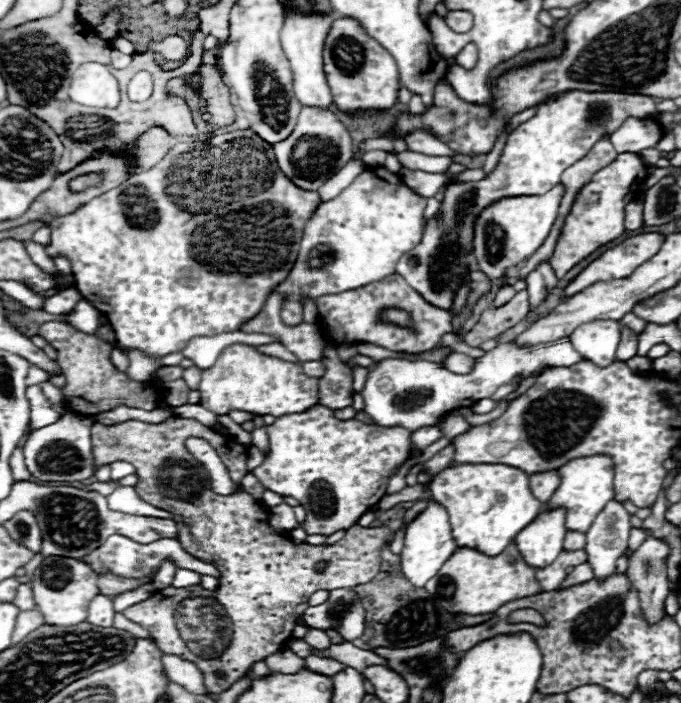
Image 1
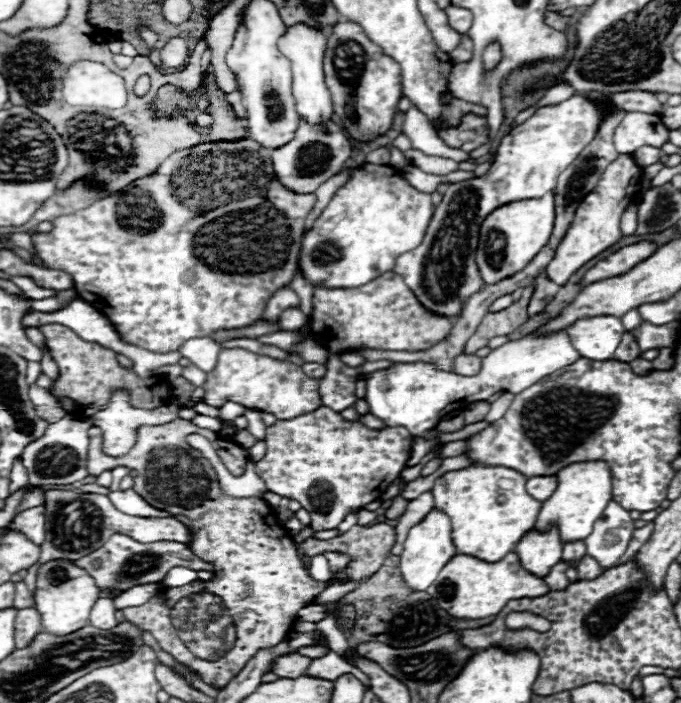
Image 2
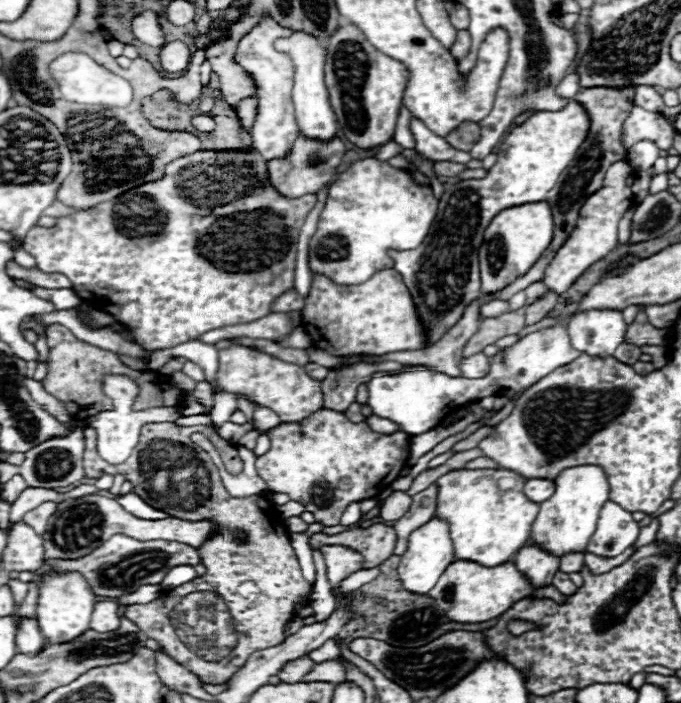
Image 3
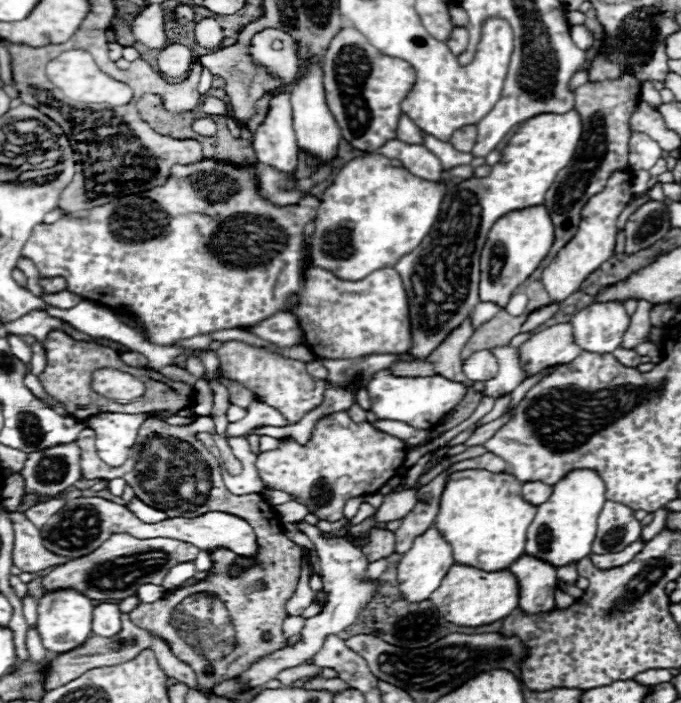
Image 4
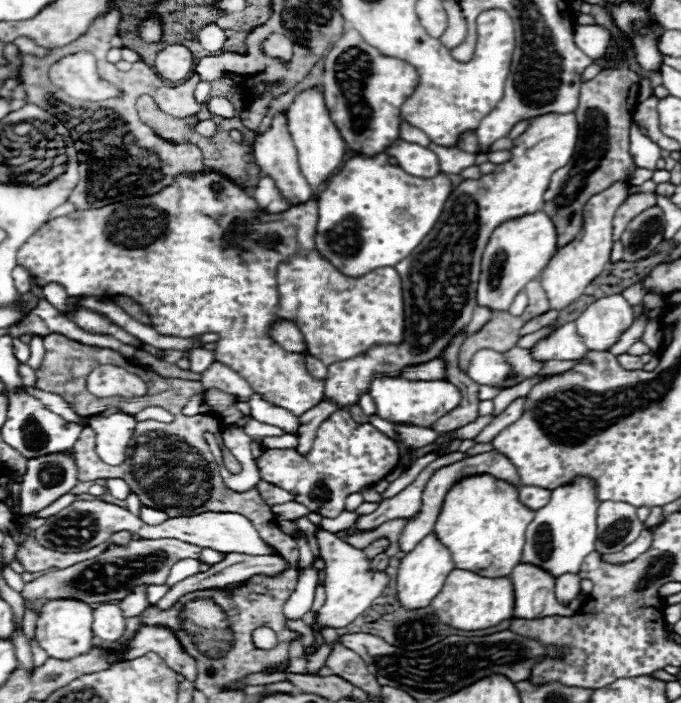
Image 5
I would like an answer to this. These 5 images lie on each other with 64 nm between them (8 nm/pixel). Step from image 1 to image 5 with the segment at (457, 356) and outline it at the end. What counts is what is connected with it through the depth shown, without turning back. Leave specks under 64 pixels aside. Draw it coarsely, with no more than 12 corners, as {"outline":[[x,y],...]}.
{"outline":[[476,352],[468,376],[502,388],[512,366],[500,352]]}

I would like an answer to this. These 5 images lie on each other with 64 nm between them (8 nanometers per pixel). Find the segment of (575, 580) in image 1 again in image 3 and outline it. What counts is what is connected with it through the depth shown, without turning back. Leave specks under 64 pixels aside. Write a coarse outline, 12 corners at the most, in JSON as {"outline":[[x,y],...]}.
{"outline":[[626,548],[620,556],[602,558],[586,554],[584,562],[594,574],[608,572],[624,564],[636,548]]}

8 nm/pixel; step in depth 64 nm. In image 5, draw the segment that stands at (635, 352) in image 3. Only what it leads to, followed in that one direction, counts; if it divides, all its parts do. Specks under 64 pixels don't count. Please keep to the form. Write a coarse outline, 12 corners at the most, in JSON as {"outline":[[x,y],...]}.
{"outline":[[620,354],[618,362],[626,370],[642,370],[640,356]]}

